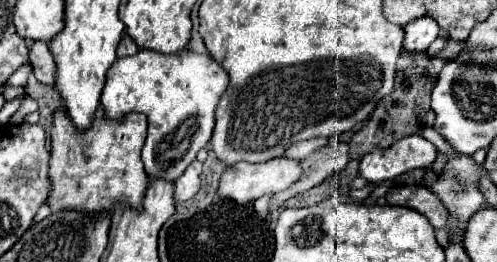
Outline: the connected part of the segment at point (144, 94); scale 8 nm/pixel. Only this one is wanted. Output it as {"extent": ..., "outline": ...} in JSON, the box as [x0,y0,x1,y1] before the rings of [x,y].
{"extent":[100,48,228,182],"outline":[[[188,48],[178,54],[140,50],[134,56],[118,58],[110,66],[100,104],[110,120],[124,120],[130,112],[146,114],[148,138],[142,150],[144,170],[150,180],[176,182],[196,160],[196,154],[210,142],[214,110],[226,86],[228,74],[210,56],[196,54]]]}

